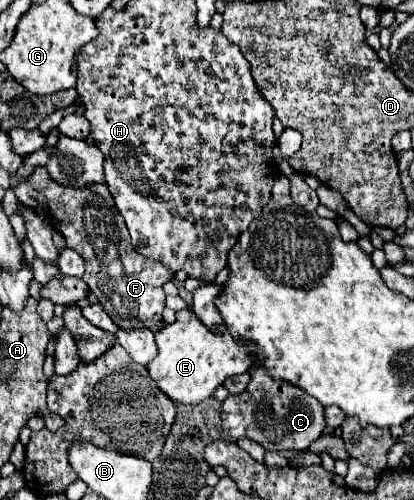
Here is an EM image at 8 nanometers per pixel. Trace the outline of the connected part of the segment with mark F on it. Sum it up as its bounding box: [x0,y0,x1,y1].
[22,167,174,331]

